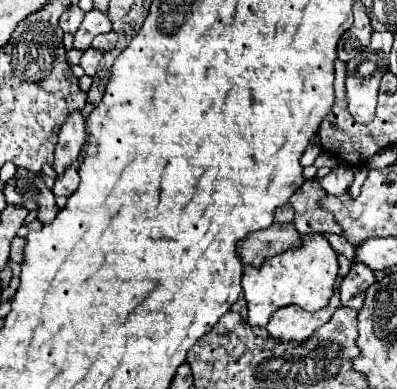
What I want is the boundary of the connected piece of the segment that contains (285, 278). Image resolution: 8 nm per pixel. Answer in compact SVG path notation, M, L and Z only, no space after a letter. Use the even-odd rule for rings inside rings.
M321 234L303 236L303 246L271 256L263 260L259 268L247 264L243 272L243 296L249 310L247 322L251 326L265 328L273 312L289 304L297 304L307 312L321 310L333 296L333 282L337 278L337 272L337 254L331 250L331 246L327 246L327 240Z

